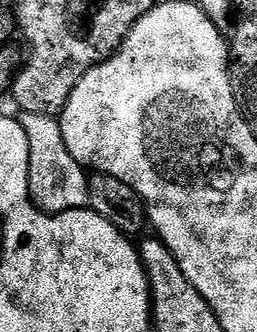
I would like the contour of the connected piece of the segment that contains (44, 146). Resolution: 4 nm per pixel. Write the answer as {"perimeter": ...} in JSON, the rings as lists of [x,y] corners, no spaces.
{"perimeter":[[[21,113],[19,117],[23,131],[27,131],[27,143],[31,146],[29,156],[29,196],[42,213],[66,213],[72,209],[83,209],[89,203],[89,177],[86,170],[67,151],[63,143],[61,122],[57,117]]]}

